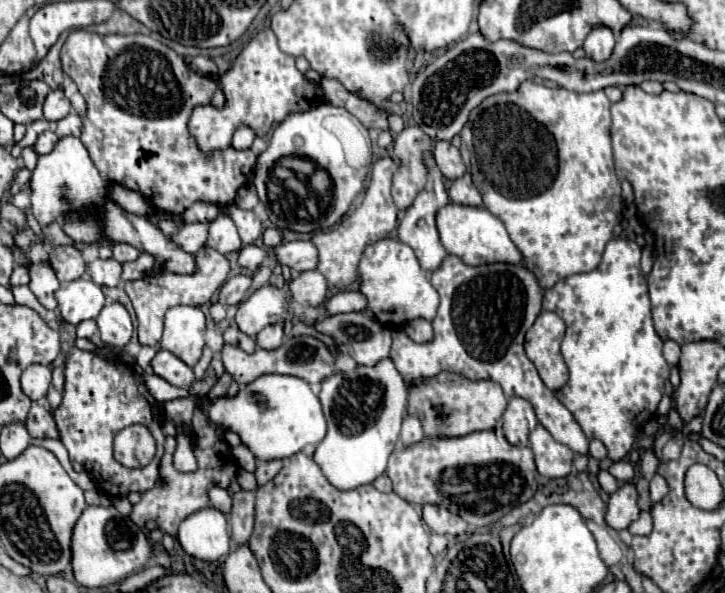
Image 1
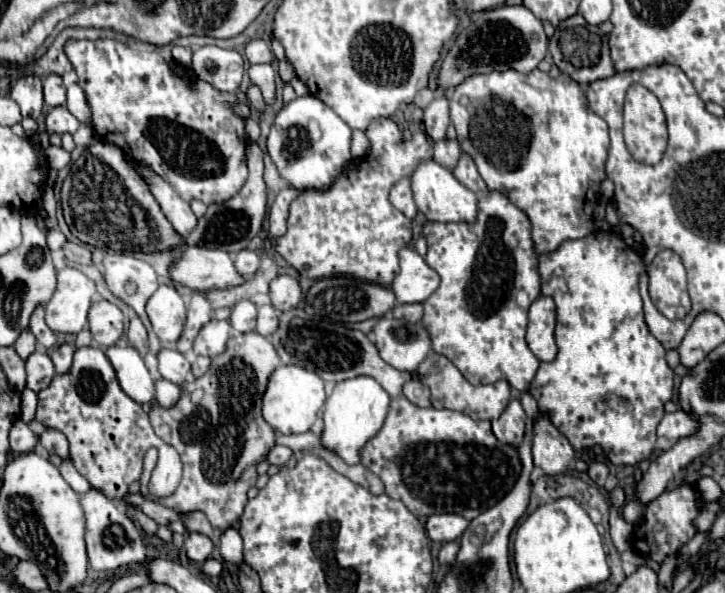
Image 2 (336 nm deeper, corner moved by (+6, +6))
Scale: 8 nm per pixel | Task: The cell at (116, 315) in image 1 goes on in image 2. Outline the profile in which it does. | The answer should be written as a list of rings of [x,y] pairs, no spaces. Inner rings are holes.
[[[99,300],[89,310],[89,328],[93,340],[101,348],[109,348],[123,334],[123,314],[115,304]]]

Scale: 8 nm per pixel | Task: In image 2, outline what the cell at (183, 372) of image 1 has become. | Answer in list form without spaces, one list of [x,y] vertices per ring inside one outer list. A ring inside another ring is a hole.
[[[165,348],[159,352],[159,372],[165,380],[173,384],[183,384],[191,374],[191,364],[173,348]]]

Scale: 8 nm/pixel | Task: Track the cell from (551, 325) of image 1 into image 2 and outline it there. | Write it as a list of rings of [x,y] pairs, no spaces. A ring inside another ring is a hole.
[[[539,296],[529,308],[527,344],[541,362],[551,362],[557,356],[555,344],[555,302],[549,296]]]

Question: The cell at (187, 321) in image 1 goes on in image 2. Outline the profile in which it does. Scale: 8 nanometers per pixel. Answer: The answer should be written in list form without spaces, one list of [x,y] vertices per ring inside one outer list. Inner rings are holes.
[[[161,284],[147,300],[147,316],[161,342],[177,342],[185,322],[185,302],[173,286]]]

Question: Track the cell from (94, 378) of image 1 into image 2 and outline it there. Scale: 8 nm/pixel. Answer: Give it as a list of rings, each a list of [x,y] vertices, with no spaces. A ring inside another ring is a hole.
[[[85,346],[75,350],[71,370],[57,374],[53,382],[39,392],[35,420],[67,436],[73,466],[89,480],[91,488],[103,492],[115,502],[129,494],[131,482],[139,480],[143,454],[151,446],[159,448],[159,478],[153,478],[155,498],[171,496],[181,482],[181,458],[177,450],[167,446],[151,430],[151,422],[141,404],[121,390],[115,370],[101,348]]]

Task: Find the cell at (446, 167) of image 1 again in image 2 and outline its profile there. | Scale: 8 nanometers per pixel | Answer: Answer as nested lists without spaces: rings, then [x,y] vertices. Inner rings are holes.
[[[439,140],[435,142],[435,156],[433,160],[439,162],[441,166],[453,170],[459,162],[459,156],[461,156],[461,148],[459,148],[459,142],[457,140]]]

